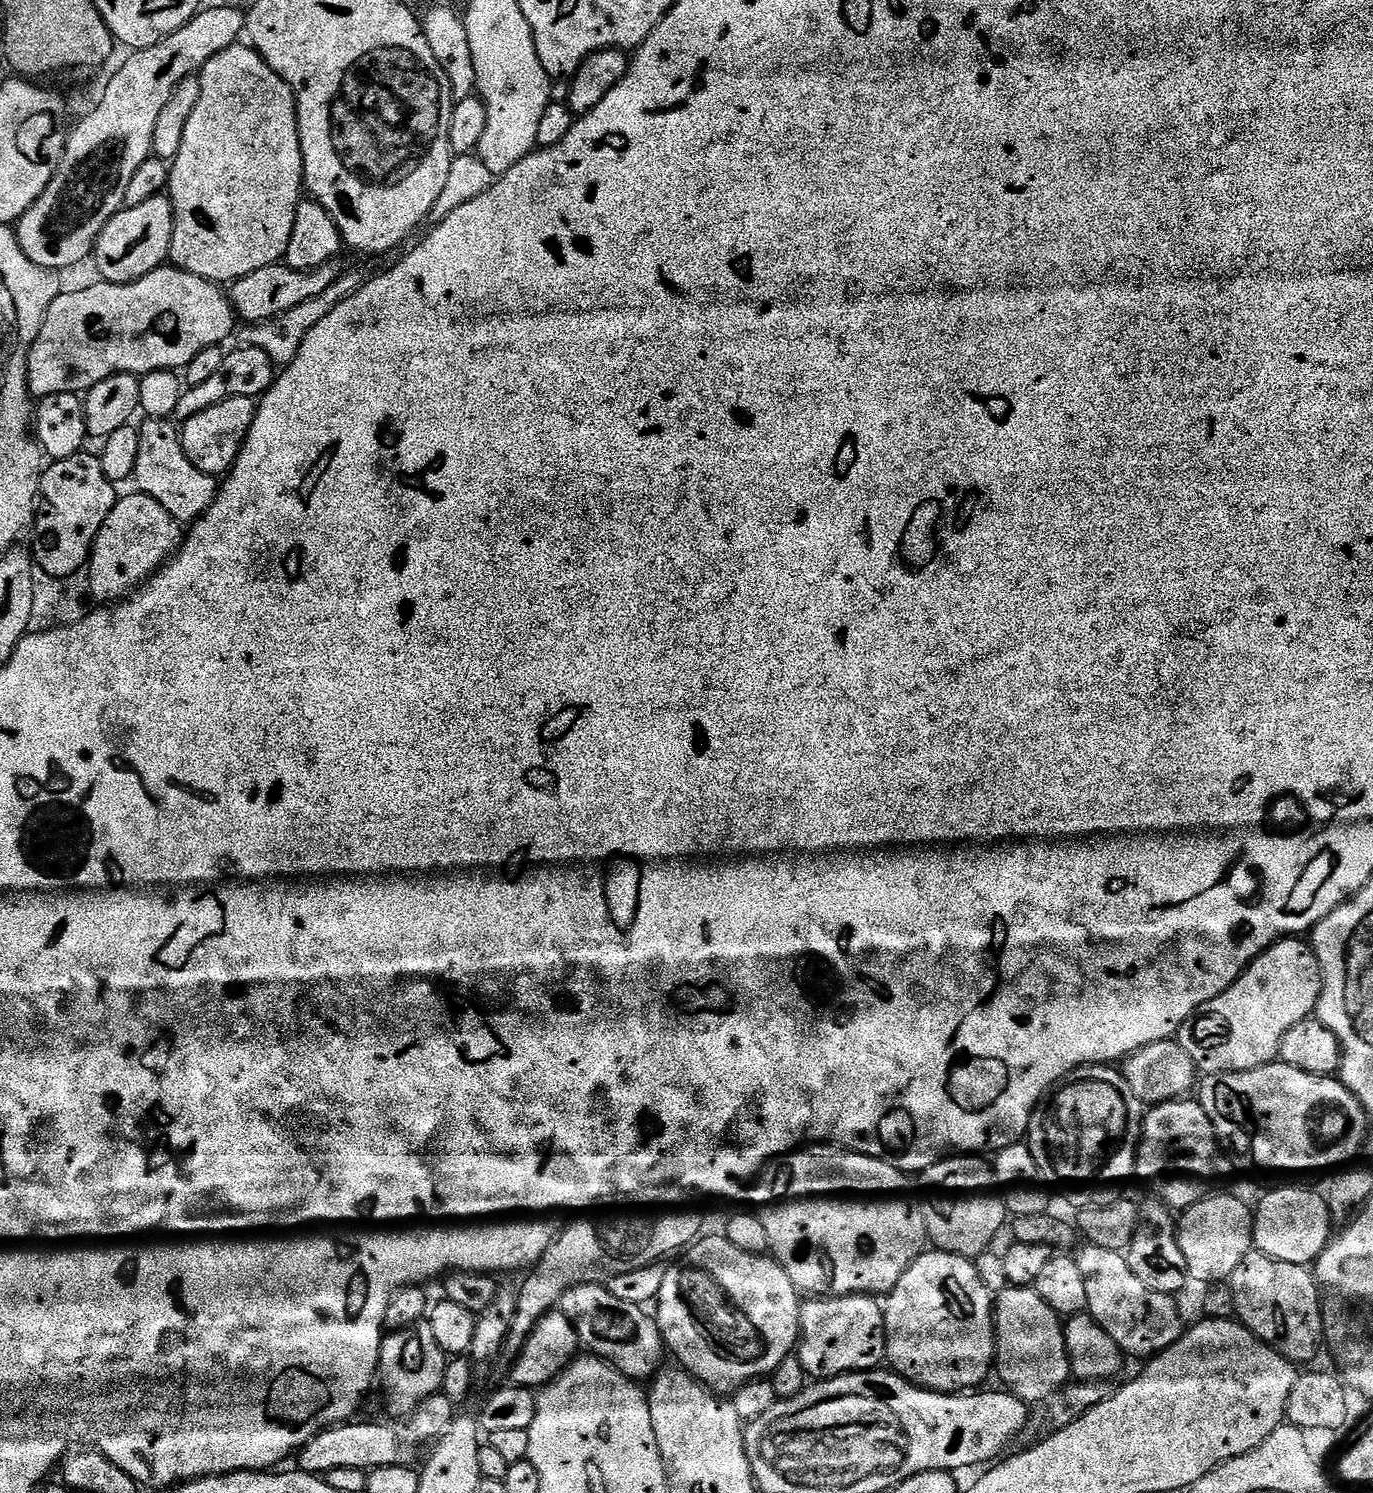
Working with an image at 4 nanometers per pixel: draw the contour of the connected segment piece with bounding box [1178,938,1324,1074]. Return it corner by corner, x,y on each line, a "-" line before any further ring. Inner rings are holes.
1304,938
1278,940
1257,956
1225,992
1196,1011
1186,1030
1179,1033
1178,1043
1208,1074
1266,1066
1279,1057
1286,1030
1315,1013
1323,985
1324,972
1311,943

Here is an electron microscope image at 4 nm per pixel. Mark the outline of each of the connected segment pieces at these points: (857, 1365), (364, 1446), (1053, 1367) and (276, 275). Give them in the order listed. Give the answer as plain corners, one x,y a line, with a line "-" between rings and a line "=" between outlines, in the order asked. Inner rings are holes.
875,1295
816,1296
801,1303
798,1355
809,1377
829,1380
831,1376
845,1376
848,1372
870,1372
879,1369
885,1363
887,1351
884,1310
881,1301
=
364,1420
361,1424
356,1423
345,1422
329,1426
321,1430
314,1438
310,1438
310,1442
306,1442
298,1453
298,1459
300,1459
300,1464
298,1464
299,1471
326,1474
330,1470
338,1470
338,1466
371,1470
382,1466
394,1466
395,1464
411,1465
413,1463
412,1459
416,1456
416,1448
394,1425
379,1424
376,1420
=
1009,1286
994,1300
995,1367
1007,1387
1025,1402
1043,1402
1069,1383
1072,1367
1064,1341
1064,1324
1032,1286
=
281,262
262,266
262,270
254,270
254,274
246,274
230,288
230,299
237,317
241,321
248,320
247,322
272,320
310,298
318,298
318,294
330,290
330,286
334,286
341,279
342,271
340,272
337,264
329,262
310,270
300,270
290,267
287,262

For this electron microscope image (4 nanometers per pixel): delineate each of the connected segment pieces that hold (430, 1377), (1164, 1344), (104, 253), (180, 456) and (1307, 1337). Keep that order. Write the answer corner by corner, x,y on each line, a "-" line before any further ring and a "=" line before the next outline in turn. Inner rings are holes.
427,1319
389,1331
380,1342
378,1369
379,1379
384,1379
384,1392
388,1395
389,1414
411,1417
423,1400
437,1395
443,1389
448,1362
449,1357
438,1346
438,1338
434,1338
434,1330
430,1330
=
1085,1243
1075,1253
1082,1278
1086,1278
1087,1311
1097,1320
1102,1330
1114,1338
1121,1353
1128,1356
1159,1356
1174,1346
1184,1335
1186,1323
1180,1317
1180,1308
1166,1292
1155,1292
1134,1274
1124,1252
1100,1248
1097,1244
=
167,195
150,198
150,202
142,202
142,206
121,208
96,239
94,261
100,271
99,279
110,284
129,284
161,267
168,260
173,230
172,201
=
148,416
145,424
139,425
138,462
134,484
139,491
162,502
177,522
195,522
214,502
218,491
217,477
206,474
190,462
180,441
180,428
172,425
171,419
163,416
=
1251,1251
1230,1277
1239,1323
1293,1362
1312,1360
1326,1336
1326,1316
1320,1313
1321,1285
1305,1265
1278,1262

